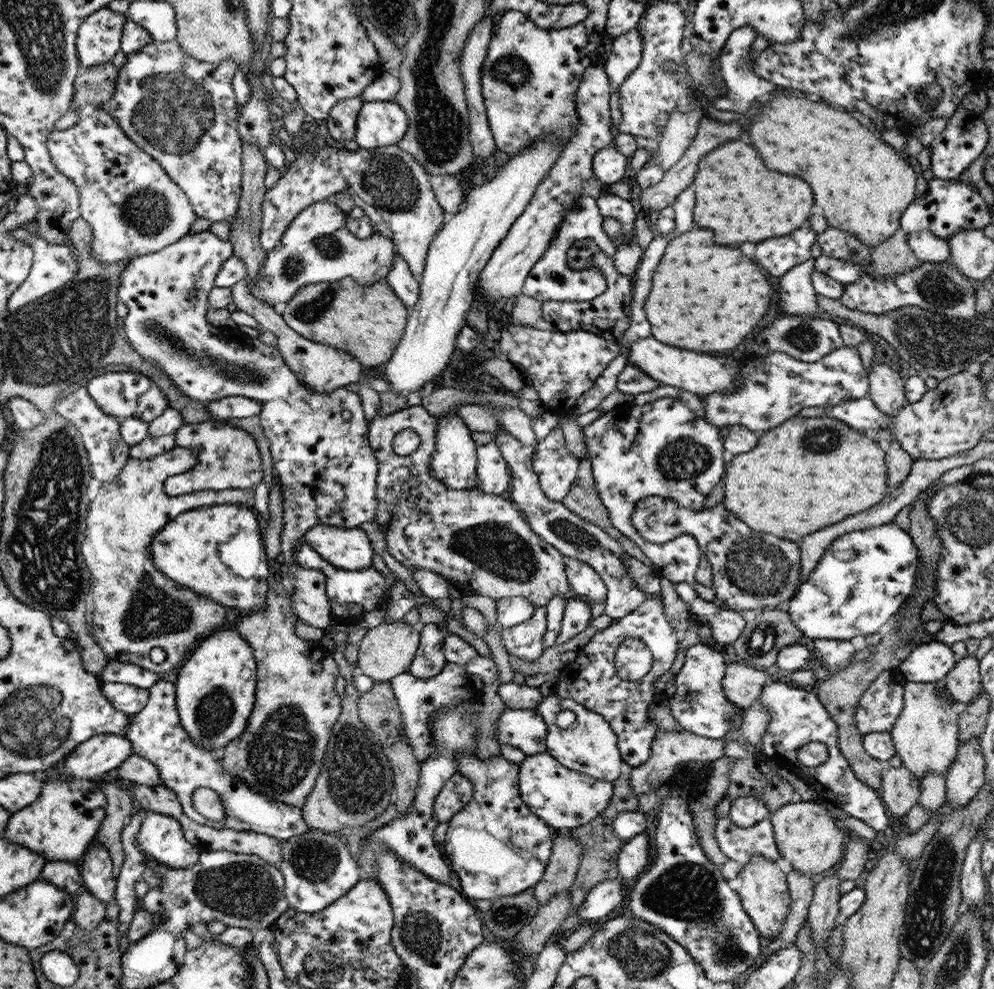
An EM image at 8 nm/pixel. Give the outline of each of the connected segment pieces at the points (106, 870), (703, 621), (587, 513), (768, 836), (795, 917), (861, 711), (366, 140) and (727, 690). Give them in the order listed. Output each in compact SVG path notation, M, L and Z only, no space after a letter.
M96 842L80 860L83 887L106 906L114 901L117 882L114 882L113 861L106 847Z
M675 583L678 596L688 604L694 620L701 626L712 628L713 643L728 650L742 635L747 615L706 602L697 594L697 587L688 583Z
M588 458L581 460L578 476L571 486L570 492L562 504L568 510L575 512L589 523L599 526L606 533L616 538L628 555L637 558L640 562L651 566L651 560L642 552L642 549L613 527L607 509L603 506L599 494L594 487L592 463Z
M727 814L718 818L715 825L715 838L720 851L731 860L743 866L756 855L774 863L780 859L773 836L773 824L768 818L750 828L742 828L731 822Z
M796 870L788 872L787 888L790 897L790 909L784 919L784 925L778 936L768 942L768 951L762 954L758 964L761 965L774 951L794 945L797 932L807 923L810 904L812 904L815 884L809 876Z
M896 669L881 672L860 697L855 721L864 736L869 732L891 732L903 709L902 675Z
M395 101L366 102L357 116L355 141L362 148L397 144L406 134L405 110Z
M728 658L722 679L723 693L736 706L747 709L759 702L765 682L770 678L766 670L755 668Z

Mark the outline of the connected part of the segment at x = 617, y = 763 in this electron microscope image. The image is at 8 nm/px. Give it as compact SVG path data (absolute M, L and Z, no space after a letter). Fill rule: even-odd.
M556 694L544 697L537 709L548 727L547 753L551 754L560 764L573 771L610 782L621 775L625 765L617 745L617 736L602 715L592 712L591 709L578 704L571 698L564 698ZM562 710L572 710L576 714L576 720L567 728L560 728L556 725L556 716Z

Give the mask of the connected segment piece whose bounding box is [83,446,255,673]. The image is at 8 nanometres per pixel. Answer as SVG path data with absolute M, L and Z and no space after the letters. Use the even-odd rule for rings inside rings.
M175 446L170 450L147 459L130 458L111 483L102 483L96 498L91 502L92 516L88 516L88 536L84 536L84 560L91 571L91 602L93 607L92 624L95 629L95 640L100 649L110 659L136 664L150 672L162 673L172 670L178 662L186 660L188 644L208 638L208 634L218 628L226 618L226 606L207 596L200 596L191 588L178 584L162 571L151 558L150 544L158 531L178 515L199 507L218 504L242 505L255 507L255 490L238 488L227 491L199 491L187 496L168 497L165 494L165 480L171 476L185 473L198 463L196 455L187 448ZM161 648L167 652L166 659L156 664L150 660L150 650Z

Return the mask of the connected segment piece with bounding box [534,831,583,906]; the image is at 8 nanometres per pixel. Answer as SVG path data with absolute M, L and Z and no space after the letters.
M556 832L552 854L544 876L534 886L534 898L538 900L540 906L546 906L555 894L569 890L576 880L583 852L578 841L568 836L568 833L570 832Z

